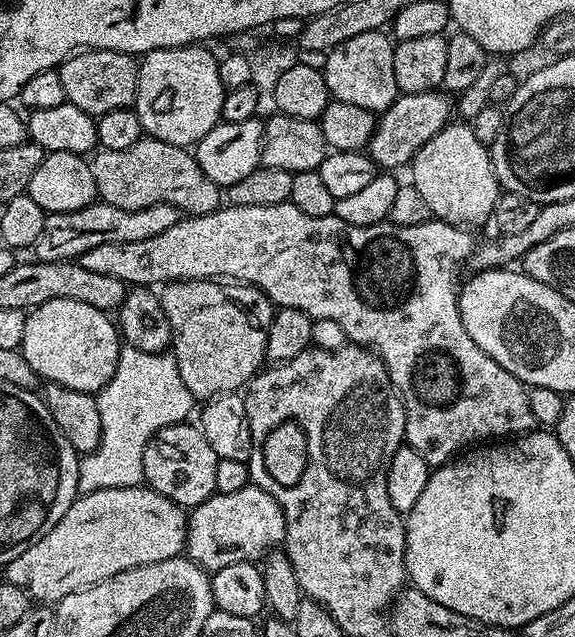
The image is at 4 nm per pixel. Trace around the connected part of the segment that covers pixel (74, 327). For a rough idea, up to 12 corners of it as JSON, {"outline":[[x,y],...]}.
{"outline":[[53,299],[20,350],[43,380],[97,393],[116,373],[107,312]]}

